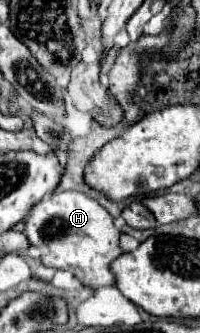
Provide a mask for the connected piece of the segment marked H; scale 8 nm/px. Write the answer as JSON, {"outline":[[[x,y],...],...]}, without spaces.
{"outline":[[[52,192],[46,194],[40,202],[30,208],[30,214],[24,220],[24,232],[30,244],[42,250],[42,264],[52,268],[62,268],[72,272],[86,286],[114,286],[114,276],[110,264],[122,254],[120,250],[120,230],[114,228],[112,216],[88,194],[84,192]]]}

